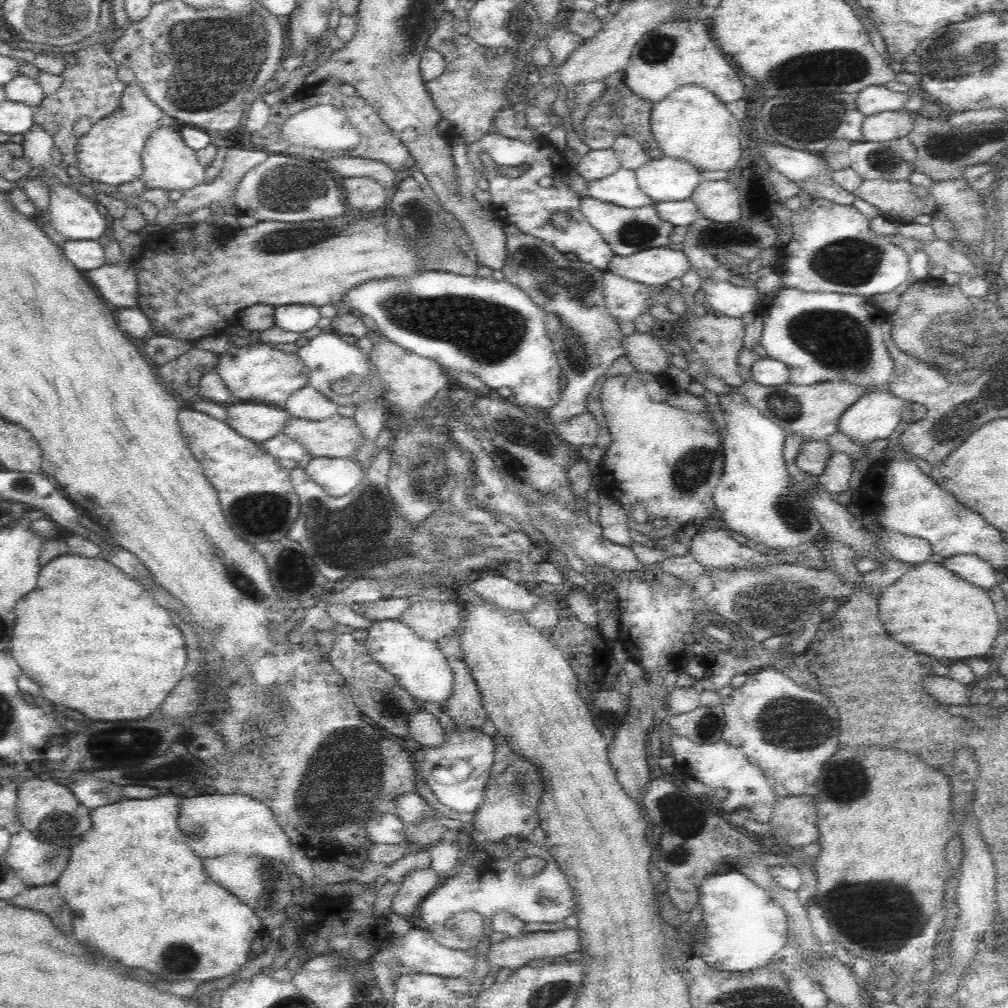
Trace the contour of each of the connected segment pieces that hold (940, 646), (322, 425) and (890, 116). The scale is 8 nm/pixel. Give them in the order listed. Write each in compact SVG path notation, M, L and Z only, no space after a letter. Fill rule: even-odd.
M930 560L911 566L877 595L878 617L888 634L914 652L943 662L965 662L991 653L1000 623L994 602L978 586Z
M334 414L326 420L311 421L307 418L288 416L284 424L284 434L290 439L299 442L312 457L354 459L358 448L362 446L362 431L353 418Z
M885 111L865 116L861 140L887 143L908 136L914 127L915 118L904 111Z

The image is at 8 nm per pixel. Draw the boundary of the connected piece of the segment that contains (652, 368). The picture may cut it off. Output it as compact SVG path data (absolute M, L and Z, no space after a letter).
M639 333L626 336L625 355L635 368L642 374L668 372L672 354L664 350L663 340L650 333Z

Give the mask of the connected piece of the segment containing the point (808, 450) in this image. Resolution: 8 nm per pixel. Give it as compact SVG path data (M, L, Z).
M804 440L799 446L799 454L795 458L796 465L802 473L817 479L828 464L828 459L832 456L832 448L825 440Z

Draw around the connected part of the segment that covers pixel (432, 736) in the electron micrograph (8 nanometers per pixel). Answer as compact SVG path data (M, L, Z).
M416 710L410 720L408 720L408 732L411 738L414 738L422 747L439 746L445 742L445 728L442 728L440 722L436 720L436 716L424 712L424 710Z

